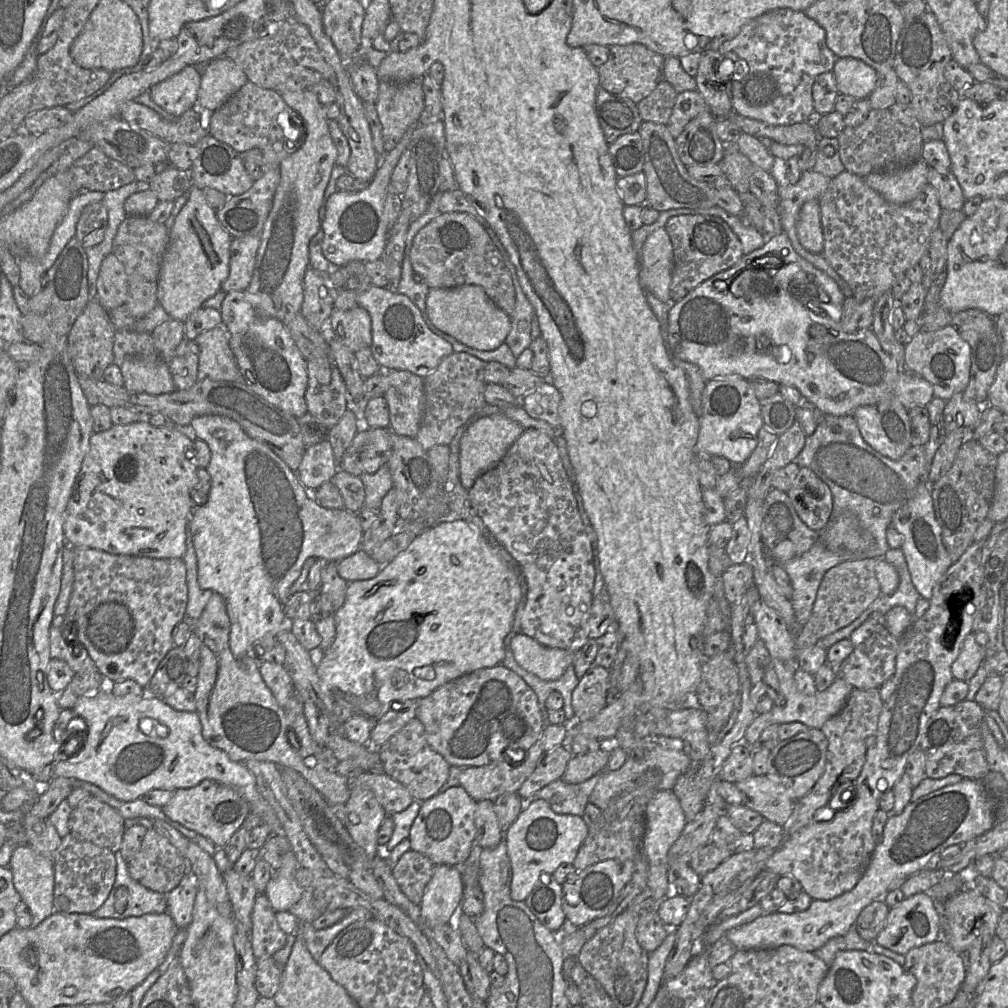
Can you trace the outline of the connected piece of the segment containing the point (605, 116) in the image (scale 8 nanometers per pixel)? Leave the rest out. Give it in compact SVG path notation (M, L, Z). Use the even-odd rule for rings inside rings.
M602 87L597 90L595 108L608 144L614 142L621 135L638 131L642 123L634 102L613 95Z

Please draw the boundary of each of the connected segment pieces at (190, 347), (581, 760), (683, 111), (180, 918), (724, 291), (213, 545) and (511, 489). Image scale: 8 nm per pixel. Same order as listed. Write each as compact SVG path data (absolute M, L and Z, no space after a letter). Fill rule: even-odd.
M183 339L169 365L176 390L186 390L197 383L199 349L193 340Z
M598 750L589 754L572 756L561 777L567 784L579 784L606 770L610 751Z
M697 90L678 93L666 127L676 139L687 124L704 111L709 111L708 106Z
M188 871L180 883L166 894L166 912L173 918L178 928L186 928L191 923L197 891L197 878L191 871Z
M783 230L779 235L768 239L763 247L747 255L742 255L741 259L731 268L705 280L679 301L670 303L666 344L672 358L690 362L698 366L703 377L707 381L729 375L738 375L744 379L764 378L779 385L787 385L796 388L809 403L824 414L833 416L853 415L853 412L860 406L874 405L885 398L892 397L897 398L907 411L914 407L926 407L934 397L932 385L915 373L909 371L900 372L895 360L883 351L872 329L865 329L855 333L841 331L841 324L837 324L837 322L841 320L842 307L845 299L844 294L832 278L823 271L812 266L795 252L787 233ZM810 289L816 293L818 299L812 296L809 297L809 300L807 299L805 294ZM808 302L813 309L817 307L818 310L823 310L825 314L815 313L809 306L806 306ZM814 324L824 326L829 333L820 338L812 338L809 335L809 328Z
M204 415L194 418L188 425L188 431L197 439L207 443L210 452L210 462L206 467L211 477L211 485L207 501L198 509L193 510L189 522L189 530L192 536L193 546L197 557L197 577L202 589L210 589L219 593L225 600L227 614L230 620L229 646L236 658L243 658L253 653L254 643L264 637L276 637L284 629L289 628L289 619L285 614L285 605L291 596L290 587L299 577L301 568L306 559L313 557L325 561L338 562L341 559L358 551L364 531L361 528L358 513L343 509L330 509L321 506L298 479L297 473L277 456L269 447L249 437L240 425L234 420L218 415Z
M525 429L501 461L477 478L468 490L468 497L491 535L513 557L527 585L520 633L548 648L578 651L588 641L587 622L593 599L595 571L591 541L554 441L539 430Z

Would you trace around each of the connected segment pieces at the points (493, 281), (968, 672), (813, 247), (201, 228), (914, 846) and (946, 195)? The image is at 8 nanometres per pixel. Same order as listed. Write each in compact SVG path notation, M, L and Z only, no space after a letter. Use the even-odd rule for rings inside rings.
M446 212L432 219L418 231L413 239L409 258L414 273L418 274L430 289L454 288L472 284L481 286L497 307L511 315L515 308L516 294L511 275L501 253L492 242L483 226L471 215L464 212Z
M976 632L965 636L960 652L951 665L953 679L968 682L986 657L986 649L976 642Z
M810 200L802 206L796 230L801 245L807 251L815 254L823 253L824 236L819 200Z
M192 185L186 193L188 200L174 220L168 246L163 255L157 297L171 319L185 322L204 301L221 290L229 275L232 236L222 226L216 210L207 202L204 190Z
M963 778L960 782L931 792L916 801L910 801L898 815L888 818L882 840L876 844L868 867L858 883L848 892L831 900L814 899L810 907L801 913L775 912L758 917L754 921L733 928L725 934L738 950L757 950L790 945L801 951L813 952L828 940L845 935L856 923L861 911L870 903L883 897L891 890L900 889L911 875L926 868L931 858L950 845L965 843L990 830L995 824L994 802L981 780Z
M929 167L928 183L936 189L942 210L963 210L966 199L951 170L940 173Z

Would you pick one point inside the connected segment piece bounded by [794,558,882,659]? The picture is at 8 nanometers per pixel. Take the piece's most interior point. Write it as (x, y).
(848, 589)

